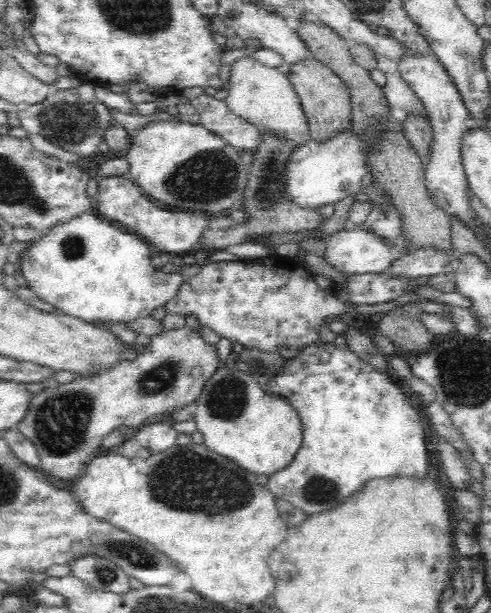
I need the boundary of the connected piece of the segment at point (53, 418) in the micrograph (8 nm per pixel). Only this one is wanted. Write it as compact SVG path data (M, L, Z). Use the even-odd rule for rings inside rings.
M187 326L172 330L163 328L150 338L150 343L140 348L133 361L120 361L113 369L93 377L83 377L71 383L45 388L41 393L31 395L27 413L18 423L17 429L37 448L40 459L37 469L57 479L76 479L86 465L101 454L101 441L106 435L117 428L137 428L149 417L159 413L192 407L207 380L222 366L216 347L205 342L199 332L193 332Z

